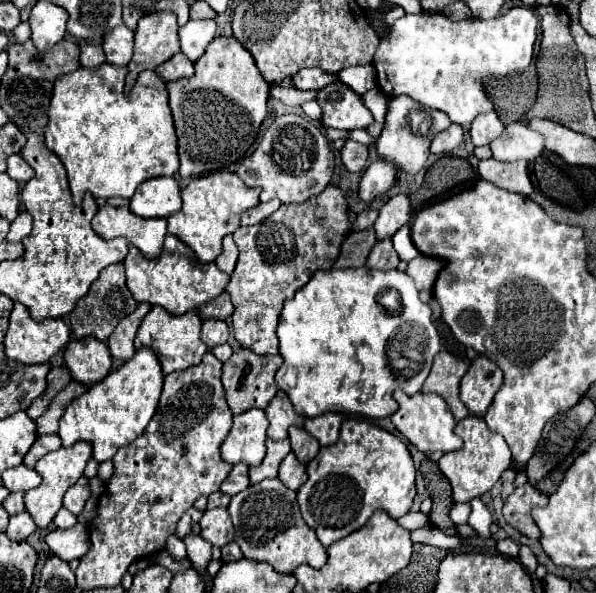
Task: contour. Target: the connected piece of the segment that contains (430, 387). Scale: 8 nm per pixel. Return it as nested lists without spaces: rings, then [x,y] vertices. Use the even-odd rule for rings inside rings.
[[[440,351],[434,359],[428,379],[422,385],[424,393],[440,395],[448,403],[448,407],[452,409],[452,413],[458,421],[468,417],[468,409],[464,407],[464,403],[458,397],[458,385],[466,371],[468,371],[466,361],[458,359],[456,355],[448,353],[448,351]]]

